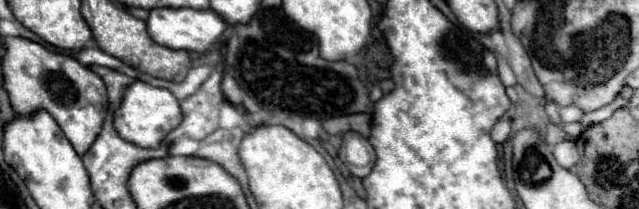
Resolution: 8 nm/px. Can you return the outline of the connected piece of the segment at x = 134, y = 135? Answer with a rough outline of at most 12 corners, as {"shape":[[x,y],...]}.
{"shape":[[139,80],[127,88],[115,128],[157,148],[181,124],[179,100]]}

